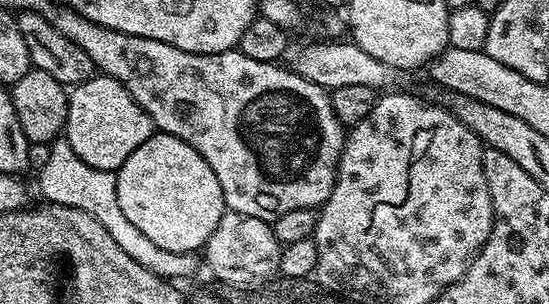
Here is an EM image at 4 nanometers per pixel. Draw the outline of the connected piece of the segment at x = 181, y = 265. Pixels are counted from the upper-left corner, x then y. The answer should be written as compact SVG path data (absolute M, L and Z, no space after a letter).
M63 139L51 142L52 153L46 159L46 167L38 171L40 177L40 193L45 202L53 205L65 205L66 207L78 207L78 211L86 211L86 215L94 215L106 231L110 231L110 236L114 238L114 243L130 255L130 259L142 263L146 271L154 271L154 275L177 279L176 277L192 277L199 269L202 269L202 261L196 253L171 253L146 239L126 215L122 215L122 206L118 204L118 187L116 186L116 175L113 171L102 171L82 163L78 155L74 155L74 147Z

